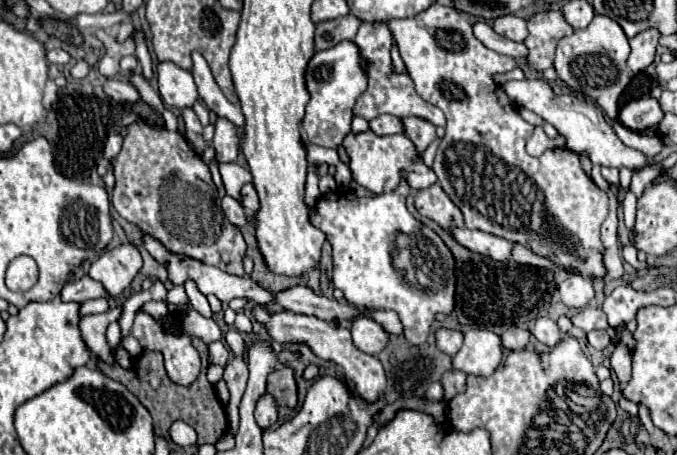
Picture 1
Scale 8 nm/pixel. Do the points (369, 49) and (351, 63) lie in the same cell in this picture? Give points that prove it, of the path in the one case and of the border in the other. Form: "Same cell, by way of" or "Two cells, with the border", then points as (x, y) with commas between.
Two cells, with the border (353, 41), (359, 49), (362, 61), (364, 61), (366, 77), (368, 78), (366, 90), (358, 97), (354, 105), (353, 115)

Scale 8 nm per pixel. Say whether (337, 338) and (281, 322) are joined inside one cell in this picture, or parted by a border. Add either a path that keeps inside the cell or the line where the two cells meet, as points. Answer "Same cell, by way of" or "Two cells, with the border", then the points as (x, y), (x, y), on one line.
Same cell, by way of (279, 326)

